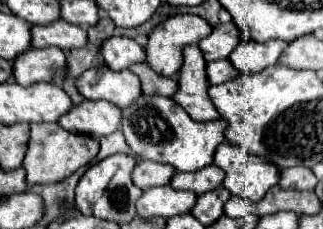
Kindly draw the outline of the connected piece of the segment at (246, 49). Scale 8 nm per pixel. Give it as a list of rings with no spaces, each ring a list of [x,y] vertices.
[[[243,40],[231,52],[229,60],[241,72],[261,72],[263,68],[267,68],[267,66],[277,62],[277,58],[285,50],[285,46],[287,46],[287,42],[283,42],[283,40],[269,40],[269,42]]]

